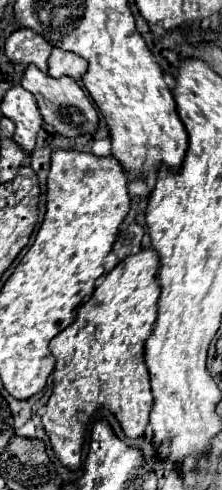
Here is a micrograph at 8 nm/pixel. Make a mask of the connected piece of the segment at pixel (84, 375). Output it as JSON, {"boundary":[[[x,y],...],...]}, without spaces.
{"boundary":[[[151,248],[119,262],[103,276],[91,300],[81,306],[77,320],[49,344],[57,364],[53,370],[53,394],[43,414],[43,428],[55,456],[69,470],[81,466],[87,424],[101,408],[113,412],[127,438],[139,438],[145,434],[153,396],[143,344],[157,318],[157,300],[161,294],[157,268],[159,256]]]}

